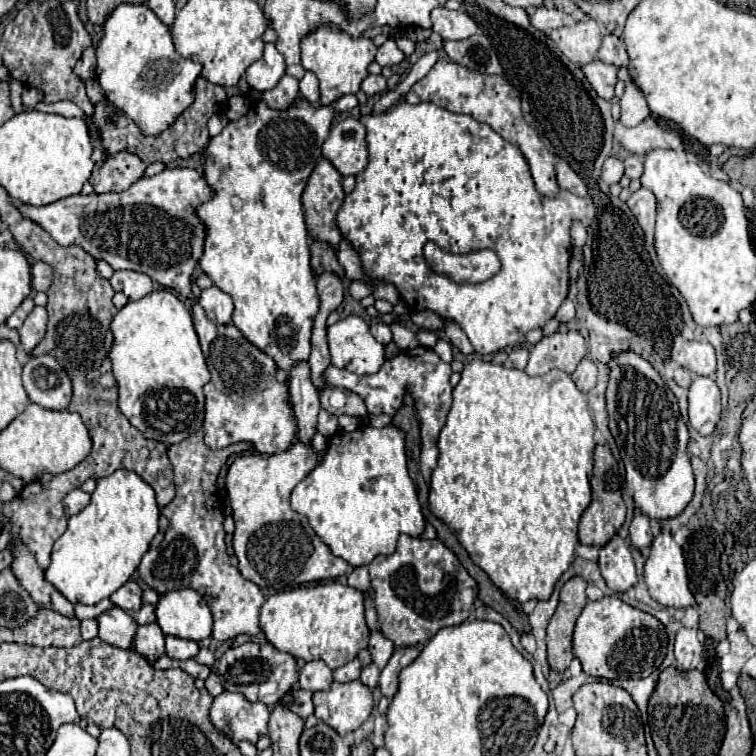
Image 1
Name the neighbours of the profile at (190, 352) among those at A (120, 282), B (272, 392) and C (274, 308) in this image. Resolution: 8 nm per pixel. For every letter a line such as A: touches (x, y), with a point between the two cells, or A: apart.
A: touches (142, 296)
B: touches (206, 365)
C: apart

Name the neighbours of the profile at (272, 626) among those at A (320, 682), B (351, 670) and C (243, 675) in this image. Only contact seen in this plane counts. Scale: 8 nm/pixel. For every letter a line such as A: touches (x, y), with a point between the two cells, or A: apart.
A: touches (321, 660)
B: touches (345, 663)
C: touches (281, 650)

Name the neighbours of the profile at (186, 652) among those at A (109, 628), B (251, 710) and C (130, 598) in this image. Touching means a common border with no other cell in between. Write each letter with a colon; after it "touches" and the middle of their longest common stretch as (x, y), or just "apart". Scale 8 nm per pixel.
A: apart
B: apart
C: apart

